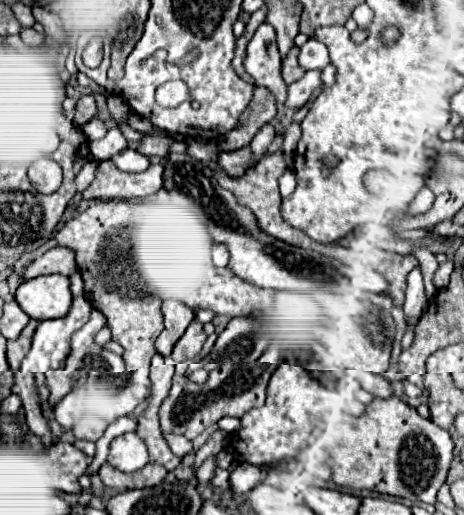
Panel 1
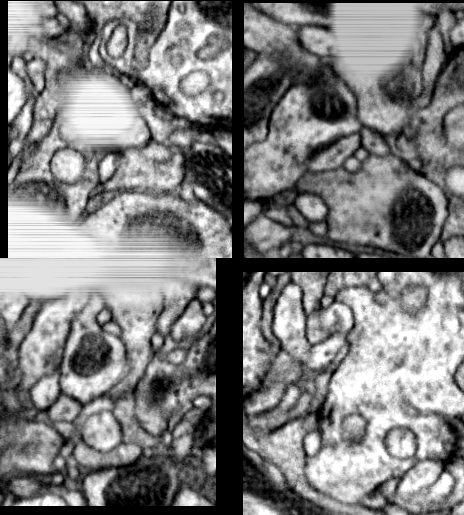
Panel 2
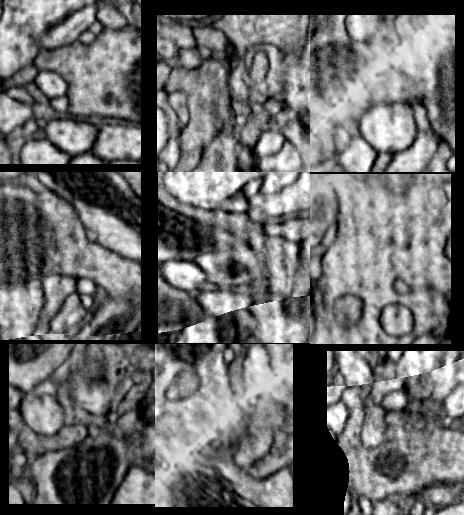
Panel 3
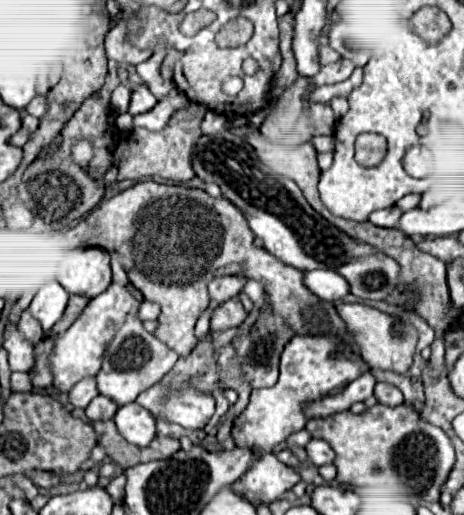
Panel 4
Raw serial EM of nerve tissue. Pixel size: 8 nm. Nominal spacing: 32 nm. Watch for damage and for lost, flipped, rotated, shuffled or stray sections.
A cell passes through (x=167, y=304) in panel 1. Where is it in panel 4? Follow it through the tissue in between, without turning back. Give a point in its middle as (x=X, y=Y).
(x=221, y=289)

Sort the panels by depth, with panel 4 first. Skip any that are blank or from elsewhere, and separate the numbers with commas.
4, 3, 2, 1

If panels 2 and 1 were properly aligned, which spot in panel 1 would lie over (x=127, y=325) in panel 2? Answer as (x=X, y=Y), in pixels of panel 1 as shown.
(x=128, y=344)

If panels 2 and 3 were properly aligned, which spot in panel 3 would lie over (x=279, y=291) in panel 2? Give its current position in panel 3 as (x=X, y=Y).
(x=244, y=355)

